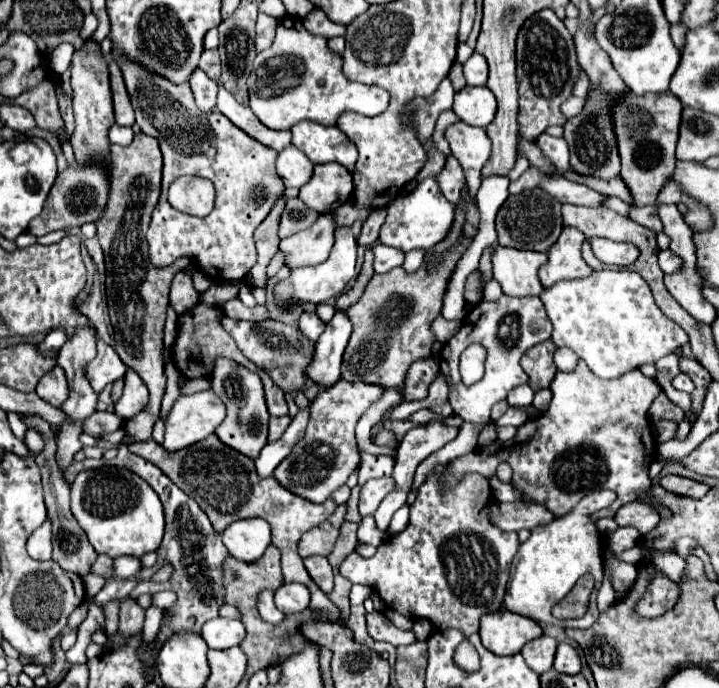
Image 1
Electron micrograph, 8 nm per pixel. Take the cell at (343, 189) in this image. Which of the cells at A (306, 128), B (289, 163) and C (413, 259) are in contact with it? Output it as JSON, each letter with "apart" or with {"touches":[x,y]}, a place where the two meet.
{"A":{"touches":[335,162]},"B":{"touches":[309,177]},"C":"apart"}

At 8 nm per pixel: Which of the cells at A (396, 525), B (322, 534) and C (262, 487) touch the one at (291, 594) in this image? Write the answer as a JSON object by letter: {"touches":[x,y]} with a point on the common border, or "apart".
{"A":"apart","B":"apart","C":{"touches":[305,586]}}

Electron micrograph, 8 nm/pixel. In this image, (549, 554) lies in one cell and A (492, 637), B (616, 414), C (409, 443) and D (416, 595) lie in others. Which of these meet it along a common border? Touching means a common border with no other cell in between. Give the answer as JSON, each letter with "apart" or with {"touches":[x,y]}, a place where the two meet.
{"A":{"touches":[524,615]},"B":{"touches":[588,494]},"C":"apart","D":{"touches":[509,575]}}

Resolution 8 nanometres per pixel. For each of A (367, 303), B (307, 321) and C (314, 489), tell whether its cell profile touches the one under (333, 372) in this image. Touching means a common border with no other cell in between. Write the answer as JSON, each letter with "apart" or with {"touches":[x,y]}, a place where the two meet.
{"A":{"touches":[347,342]},"B":{"touches":[321,333]},"C":{"touches":[332,384]}}

